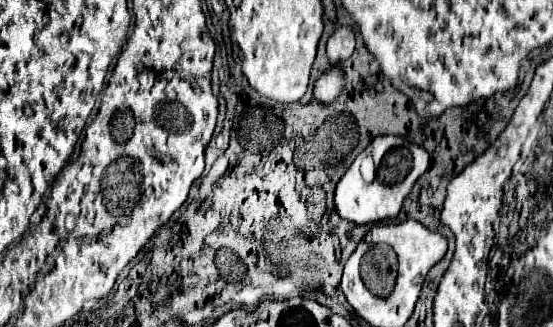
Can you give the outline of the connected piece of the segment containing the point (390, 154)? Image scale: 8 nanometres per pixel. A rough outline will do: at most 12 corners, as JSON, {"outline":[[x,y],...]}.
{"outline":[[378,136],[336,186],[336,210],[354,224],[396,218],[430,154],[406,136]]}

